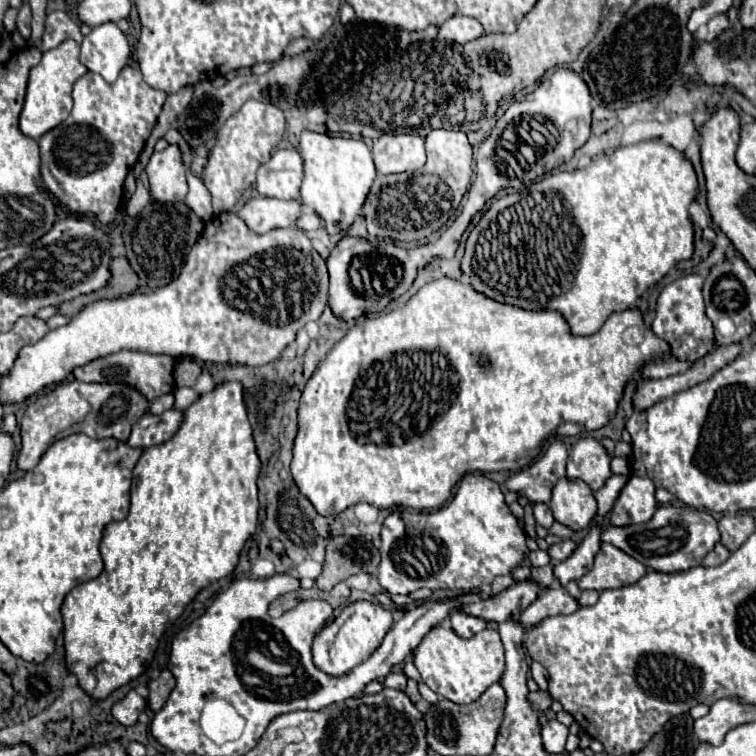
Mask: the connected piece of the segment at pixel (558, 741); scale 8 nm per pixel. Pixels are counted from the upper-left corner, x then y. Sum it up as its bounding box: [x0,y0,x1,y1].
[541,719,569,755]

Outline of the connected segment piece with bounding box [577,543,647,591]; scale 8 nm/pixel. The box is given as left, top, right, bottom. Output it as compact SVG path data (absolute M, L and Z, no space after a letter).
M603 543L595 557L595 565L577 583L579 589L619 589L637 583L647 573L645 565L623 553L611 543Z

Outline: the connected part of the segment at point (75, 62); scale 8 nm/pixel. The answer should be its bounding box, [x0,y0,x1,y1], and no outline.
[19,39,87,139]

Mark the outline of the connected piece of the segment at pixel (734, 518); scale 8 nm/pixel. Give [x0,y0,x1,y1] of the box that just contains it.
[719,515,755,551]

